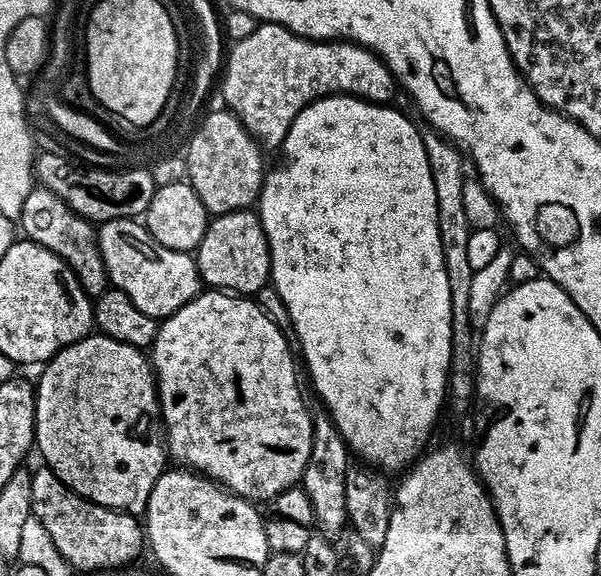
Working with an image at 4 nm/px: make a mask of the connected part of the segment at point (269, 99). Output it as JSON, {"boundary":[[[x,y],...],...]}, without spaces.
{"boundary":[[[260,22],[249,33],[249,37],[234,40],[231,52],[225,55],[223,77],[223,99],[226,110],[238,117],[241,125],[258,141],[264,149],[282,148],[285,137],[301,109],[324,99],[327,95],[353,95],[356,99],[366,99],[369,103],[390,104],[397,92],[393,73],[372,51],[346,41],[320,41],[306,39],[276,23]]]}

